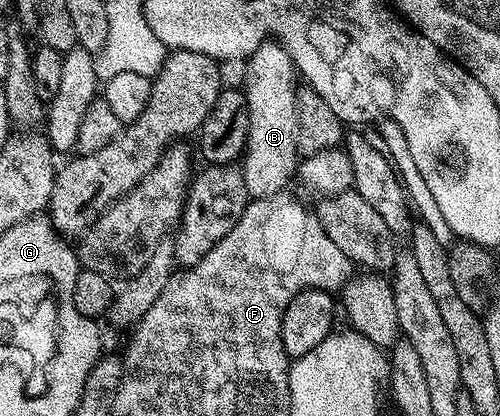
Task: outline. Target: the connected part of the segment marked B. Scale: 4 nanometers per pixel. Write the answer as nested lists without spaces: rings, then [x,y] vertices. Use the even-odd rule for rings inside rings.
[[[268,41],[263,43],[246,60],[247,84],[241,90],[247,96],[249,113],[249,133],[247,150],[243,153],[241,170],[245,177],[245,189],[248,196],[264,199],[278,195],[290,179],[294,180],[301,156],[297,149],[297,72],[295,63],[287,50],[280,43]]]

